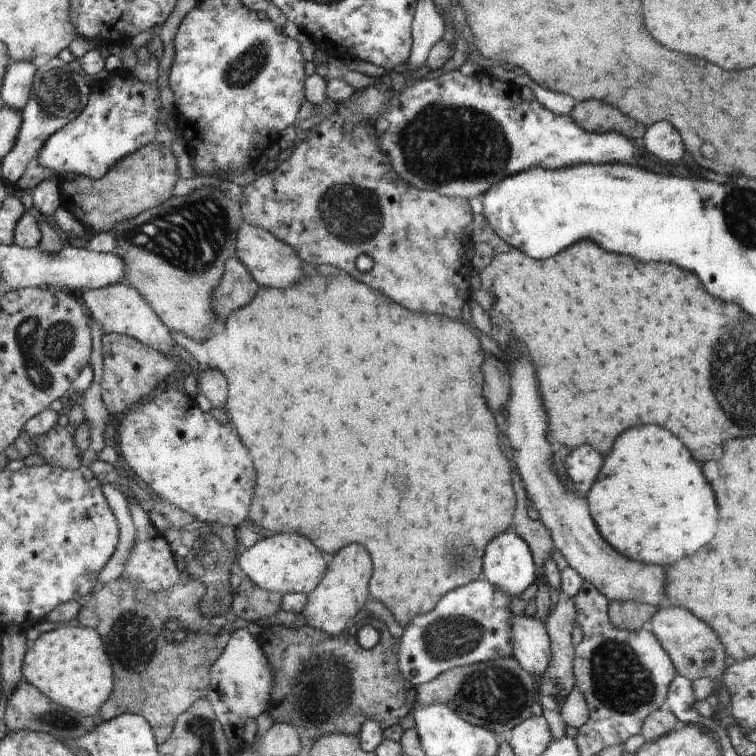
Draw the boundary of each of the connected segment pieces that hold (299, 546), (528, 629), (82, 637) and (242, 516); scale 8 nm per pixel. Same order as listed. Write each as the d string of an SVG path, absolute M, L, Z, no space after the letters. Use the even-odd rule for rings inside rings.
M277 533L258 539L254 546L241 549L237 559L242 572L258 588L282 594L302 593L308 596L328 572L322 552L308 538L298 534Z
M514 616L512 628L512 656L522 668L540 678L550 666L551 642L546 625L535 616Z
M77 623L54 628L31 642L24 672L26 680L38 686L50 700L90 718L98 717L114 686L110 658L102 646L101 635L94 628Z
M179 384L155 394L150 400L138 402L138 406L127 410L115 422L120 460L128 464L154 490L156 496L193 516L197 524L218 523L235 528L248 518L256 484L256 470L252 466L250 452L240 442L236 428L230 422L222 424L213 414L203 412L195 398L189 396Z

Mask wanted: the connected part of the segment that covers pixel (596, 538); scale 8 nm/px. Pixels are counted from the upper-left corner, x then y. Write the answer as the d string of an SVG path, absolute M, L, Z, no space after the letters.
M520 354L516 360L510 360L510 362L510 400L508 400L507 410L504 412L506 424L508 424L506 426L506 438L508 438L508 442L514 450L513 459L518 466L518 474L522 477L529 501L532 502L534 510L538 510L542 524L548 528L554 550L558 550L567 559L570 567L575 568L588 584L592 584L610 601L638 601L656 607L665 604L666 568L626 558L613 546L610 546L604 535L598 530L593 515L590 514L589 506L586 504L586 498L579 495L571 485L564 486L564 482L556 475L554 466L552 466L553 453L550 449L552 443L546 438L549 430L548 416L544 412L544 404L542 404L542 396L540 396L540 388L538 388L538 380L536 380L532 360L530 360L528 354L526 356Z

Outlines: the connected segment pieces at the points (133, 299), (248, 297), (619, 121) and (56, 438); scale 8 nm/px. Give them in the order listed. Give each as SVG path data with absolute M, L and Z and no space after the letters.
M116 282L114 285L99 289L86 289L80 292L80 296L86 302L87 309L90 310L95 322L102 326L106 334L116 333L130 336L166 356L169 356L170 351L174 348L175 341L172 339L169 327L162 322L161 317L149 305L149 302L142 298L138 289L130 283Z
M235 256L225 265L225 274L217 289L213 290L213 312L225 321L232 311L252 302L257 296L259 284L248 267Z
M597 100L578 102L571 114L574 122L585 131L592 133L616 132L630 140L644 138L644 126L634 122L632 118L620 114L616 108Z
M54 425L46 434L34 437L30 447L34 454L40 454L48 466L58 466L64 470L80 468L82 450L74 444L74 429L67 425Z

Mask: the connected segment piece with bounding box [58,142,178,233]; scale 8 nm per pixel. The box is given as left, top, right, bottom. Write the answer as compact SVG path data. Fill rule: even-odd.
M150 142L150 145L145 145L144 148L138 149L136 152L122 158L112 169L109 169L108 173L104 174L102 178L98 178L98 180L88 178L88 176L80 176L80 174L59 175L60 207L68 210L78 218L86 226L86 229L91 229L94 233L102 233L112 230L112 226L116 222L137 217L140 212L152 210L166 202L172 196L172 188L174 188L176 180L178 180L176 158L172 156L172 152L164 144Z

